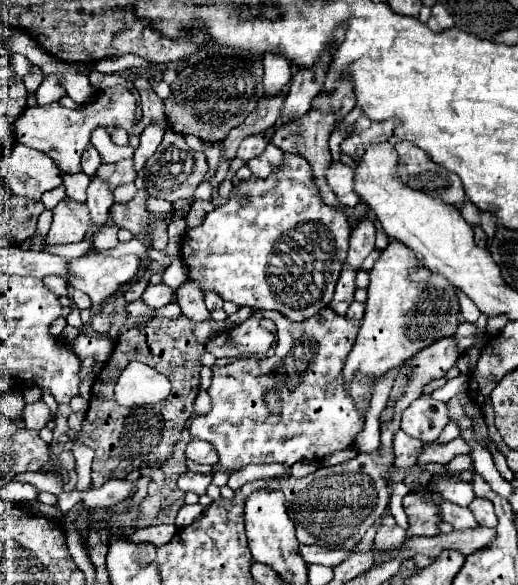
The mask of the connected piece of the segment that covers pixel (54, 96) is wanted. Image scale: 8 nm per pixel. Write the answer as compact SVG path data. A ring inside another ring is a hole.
M46 74L46 78L42 80L42 84L34 92L34 96L36 96L38 104L44 106L48 102L54 102L54 100L60 100L62 96L66 96L66 90L56 74Z

